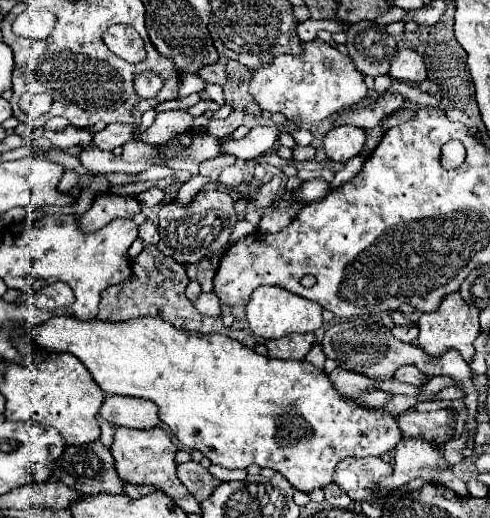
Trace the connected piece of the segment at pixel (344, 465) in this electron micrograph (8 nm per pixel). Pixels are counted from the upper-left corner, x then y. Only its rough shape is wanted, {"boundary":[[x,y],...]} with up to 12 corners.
{"boundary":[[347,458],[335,484],[355,502],[375,502],[379,476],[393,468],[383,458]]}

